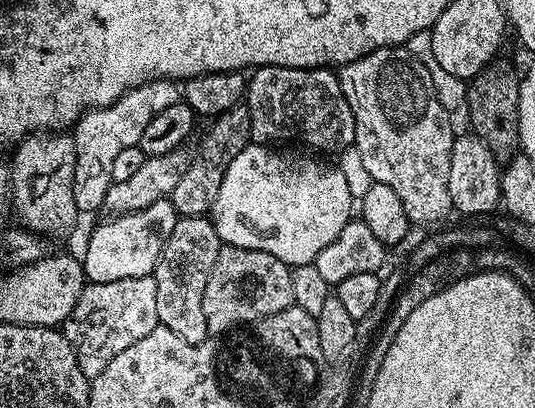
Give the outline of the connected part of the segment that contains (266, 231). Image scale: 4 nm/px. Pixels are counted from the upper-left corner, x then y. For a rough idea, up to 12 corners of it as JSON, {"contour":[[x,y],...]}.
{"contour":[[251,143],[212,220],[223,245],[309,265],[352,220],[337,164]]}

